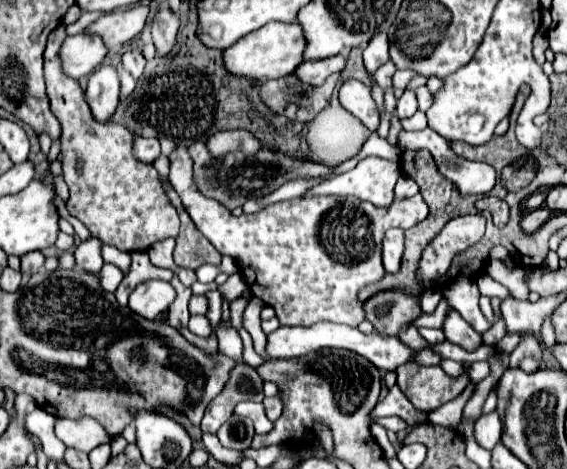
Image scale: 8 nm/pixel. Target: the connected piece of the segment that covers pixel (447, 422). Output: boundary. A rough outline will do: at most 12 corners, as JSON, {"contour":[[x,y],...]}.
{"contour":[[474,385],[444,407],[430,411],[436,425],[456,429]]}

